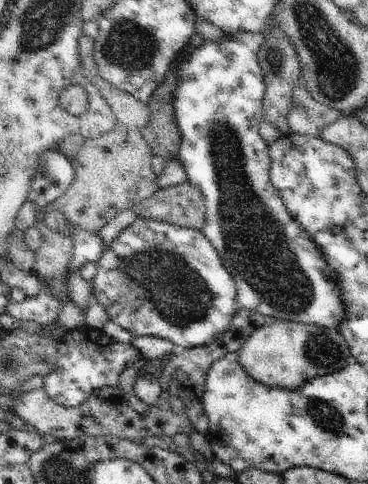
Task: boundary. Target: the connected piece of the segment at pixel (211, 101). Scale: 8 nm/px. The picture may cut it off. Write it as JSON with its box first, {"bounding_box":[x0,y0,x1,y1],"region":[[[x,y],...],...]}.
{"bounding_box":[175,32,347,329],"region":[[[238,32],[232,36],[227,36],[223,43],[204,42],[191,52],[188,60],[185,60],[178,67],[179,78],[175,93],[175,117],[179,130],[181,131],[181,145],[179,148],[179,160],[182,161],[186,170],[188,181],[192,185],[199,187],[203,193],[205,205],[205,222],[202,233],[210,240],[226,269],[232,274],[237,287],[237,303],[242,308],[250,308],[259,311],[263,316],[272,316],[275,319],[284,321],[304,322],[310,325],[322,326],[325,328],[337,329],[339,323],[347,317],[347,307],[343,304],[343,293],[339,290],[337,275],[326,261],[320,246],[313,241],[307,231],[297,223],[297,221],[288,213],[279,191],[270,181],[271,157],[264,139],[260,136],[258,129],[260,123],[265,119],[263,110],[263,99],[267,85],[265,84],[265,75],[260,67],[257,53],[265,42],[264,33]]]}

